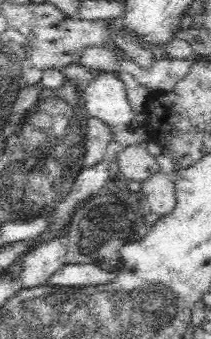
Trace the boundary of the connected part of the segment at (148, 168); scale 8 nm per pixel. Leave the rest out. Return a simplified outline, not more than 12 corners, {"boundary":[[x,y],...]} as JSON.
{"boundary":[[145,144],[125,146],[115,157],[120,182],[158,173]]}

